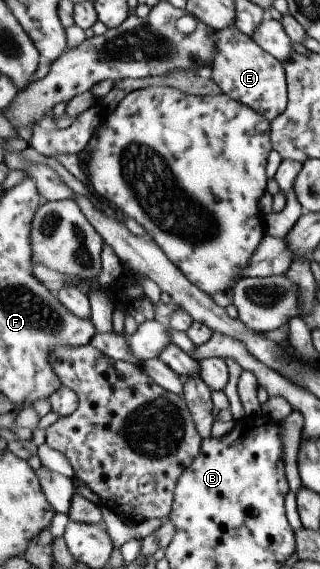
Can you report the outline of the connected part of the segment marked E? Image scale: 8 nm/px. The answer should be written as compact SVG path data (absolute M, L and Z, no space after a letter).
M237 27L215 33L215 57L212 61L212 78L221 86L224 94L247 104L258 114L274 122L289 105L289 88L285 65L260 47L252 36L241 33Z

